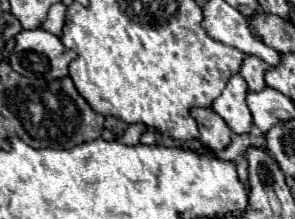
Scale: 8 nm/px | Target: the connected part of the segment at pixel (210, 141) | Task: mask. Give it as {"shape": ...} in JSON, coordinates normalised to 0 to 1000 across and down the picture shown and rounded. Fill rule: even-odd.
{"shape":[[[661,489],[647,498],[647,534],[675,571],[675,644],[708,671],[715,689],[763,680],[783,644],[783,589],[769,562],[708,489]]]}

